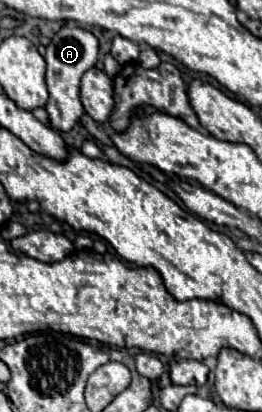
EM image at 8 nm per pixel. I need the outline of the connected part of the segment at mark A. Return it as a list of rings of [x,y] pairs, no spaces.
[[[64,26],[58,34],[54,34],[52,42],[46,48],[46,84],[48,84],[48,102],[46,112],[50,126],[58,132],[68,132],[74,128],[74,124],[84,114],[84,108],[80,104],[80,78],[82,74],[96,64],[98,58],[98,40],[90,30],[84,30],[80,26]]]

